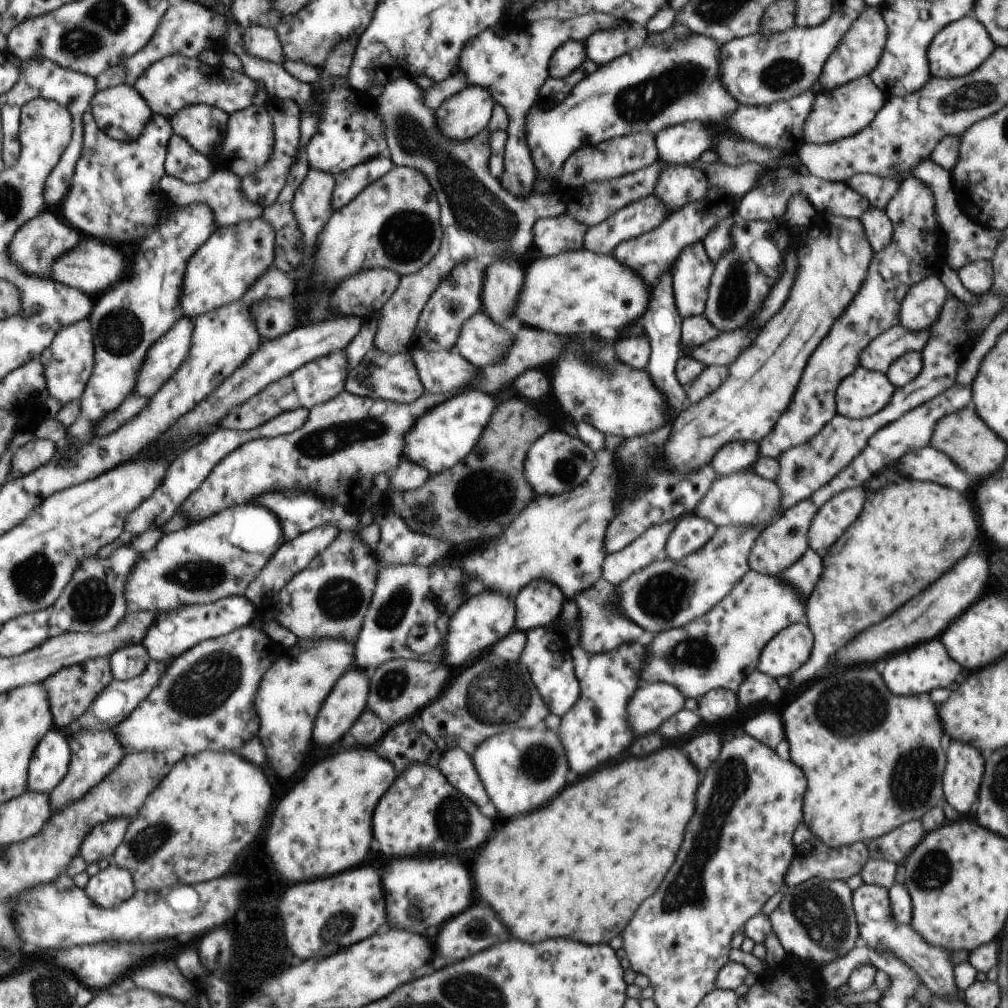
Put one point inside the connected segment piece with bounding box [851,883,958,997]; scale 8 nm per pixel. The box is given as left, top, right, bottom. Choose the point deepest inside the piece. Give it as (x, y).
(878, 929)

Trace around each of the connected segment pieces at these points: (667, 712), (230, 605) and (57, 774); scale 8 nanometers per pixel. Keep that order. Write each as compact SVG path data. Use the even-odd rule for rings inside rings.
M642 682L629 703L629 716L632 730L634 730L636 734L654 732L654 730L659 728L668 718L671 718L674 714L677 714L685 708L685 700L686 698L681 694L681 691L669 683Z
M243 595L225 597L204 605L186 605L177 609L158 611L140 644L148 650L151 660L170 664L178 655L193 649L200 642L228 635L250 624L256 618L257 611L254 604L251 604Z
M52 728L38 746L38 758L34 758L34 770L30 772L30 791L50 793L57 789L69 771L68 762L73 752L68 746L68 738L59 728Z

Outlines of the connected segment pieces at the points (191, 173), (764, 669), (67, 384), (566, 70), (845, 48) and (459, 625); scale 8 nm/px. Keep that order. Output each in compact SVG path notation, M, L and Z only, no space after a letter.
M175 133L170 138L165 159L165 174L177 177L188 185L196 185L212 176L214 160L194 149L183 137Z
M806 622L792 624L778 632L761 651L757 670L772 678L790 676L808 658L812 650L812 632Z
M86 319L63 329L38 360L43 365L48 394L58 400L60 405L68 405L70 402L80 400L96 368L92 324Z
M574 40L567 41L552 54L548 68L549 77L556 79L567 78L586 60L584 43Z
M866 8L860 18L846 32L838 47L829 55L818 78L819 86L824 91L832 91L846 85L853 79L869 77L878 65L887 40L887 27L878 8Z
M481 593L480 596L468 599L458 612L450 618L446 642L442 647L442 663L448 666L464 666L470 660L477 660L482 653L491 648L505 635L515 630L515 600L499 593Z

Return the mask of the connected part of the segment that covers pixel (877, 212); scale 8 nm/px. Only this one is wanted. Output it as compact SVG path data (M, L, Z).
M870 207L858 220L864 226L866 239L874 253L882 251L887 245L890 245L893 227L885 210Z

